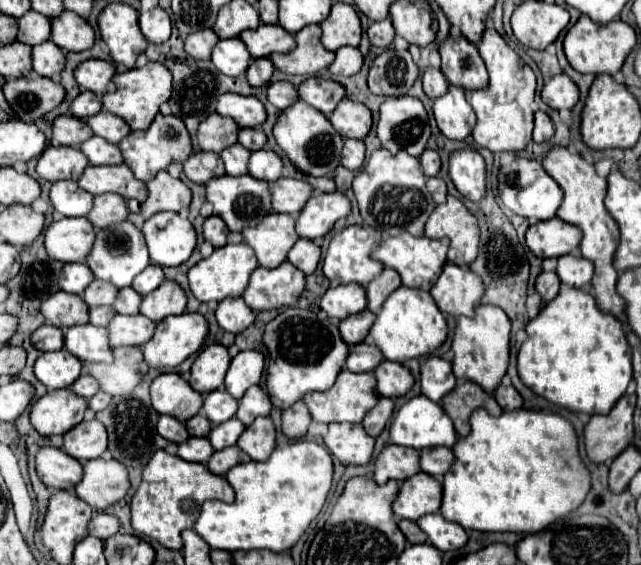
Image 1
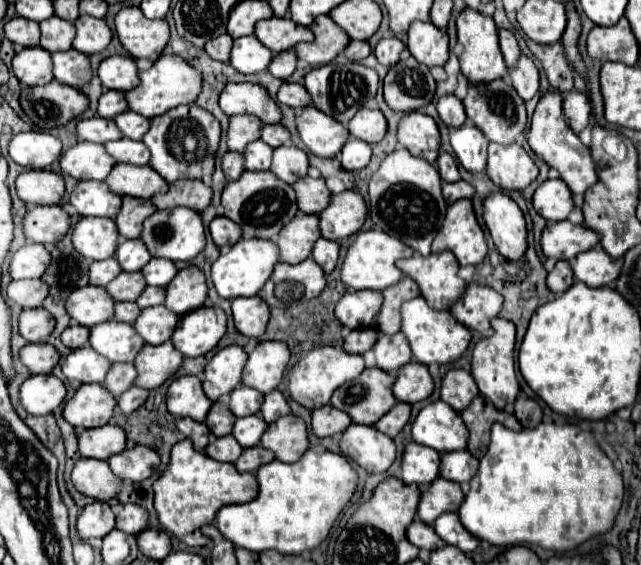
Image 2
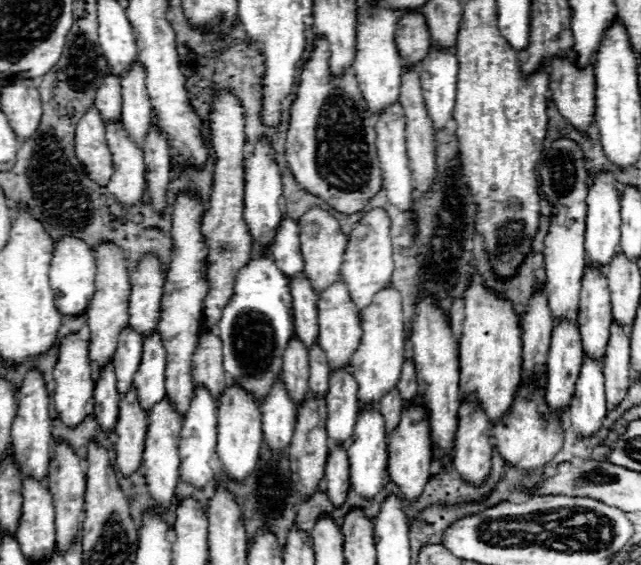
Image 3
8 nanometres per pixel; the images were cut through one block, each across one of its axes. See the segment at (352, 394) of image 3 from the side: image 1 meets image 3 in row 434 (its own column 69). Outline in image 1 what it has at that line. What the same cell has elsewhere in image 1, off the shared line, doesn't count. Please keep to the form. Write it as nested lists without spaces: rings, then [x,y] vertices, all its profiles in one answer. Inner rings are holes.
[[[92,324],[72,326],[66,330],[64,348],[82,362],[112,362],[112,348],[108,342],[108,330]]]

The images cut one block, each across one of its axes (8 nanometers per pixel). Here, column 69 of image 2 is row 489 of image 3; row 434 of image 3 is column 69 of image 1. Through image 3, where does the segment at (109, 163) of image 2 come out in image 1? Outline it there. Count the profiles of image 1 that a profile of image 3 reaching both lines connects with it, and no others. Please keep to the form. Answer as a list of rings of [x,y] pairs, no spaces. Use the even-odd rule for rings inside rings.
[[[48,146],[38,158],[38,174],[44,180],[78,180],[84,168],[88,166],[88,158],[72,146]]]

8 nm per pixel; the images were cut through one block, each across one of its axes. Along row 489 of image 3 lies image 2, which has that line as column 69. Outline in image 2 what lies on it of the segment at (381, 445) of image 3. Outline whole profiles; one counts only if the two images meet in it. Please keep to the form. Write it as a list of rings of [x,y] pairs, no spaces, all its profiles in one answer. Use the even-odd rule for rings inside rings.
[[[90,346],[72,350],[62,364],[64,376],[76,384],[88,384],[88,382],[102,384],[108,374],[108,368],[110,362],[106,358],[100,358],[100,354],[96,354]]]

